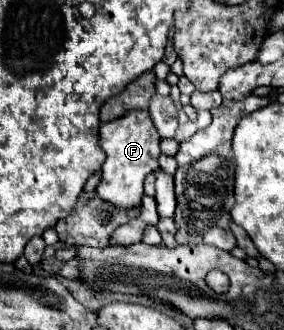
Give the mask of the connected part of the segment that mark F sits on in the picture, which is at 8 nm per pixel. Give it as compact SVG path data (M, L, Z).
M130 110L122 118L100 124L100 146L106 152L106 162L102 166L102 180L96 188L98 196L114 206L132 208L140 206L144 190L144 178L158 170L160 156L160 136L154 128L152 116L148 110Z

